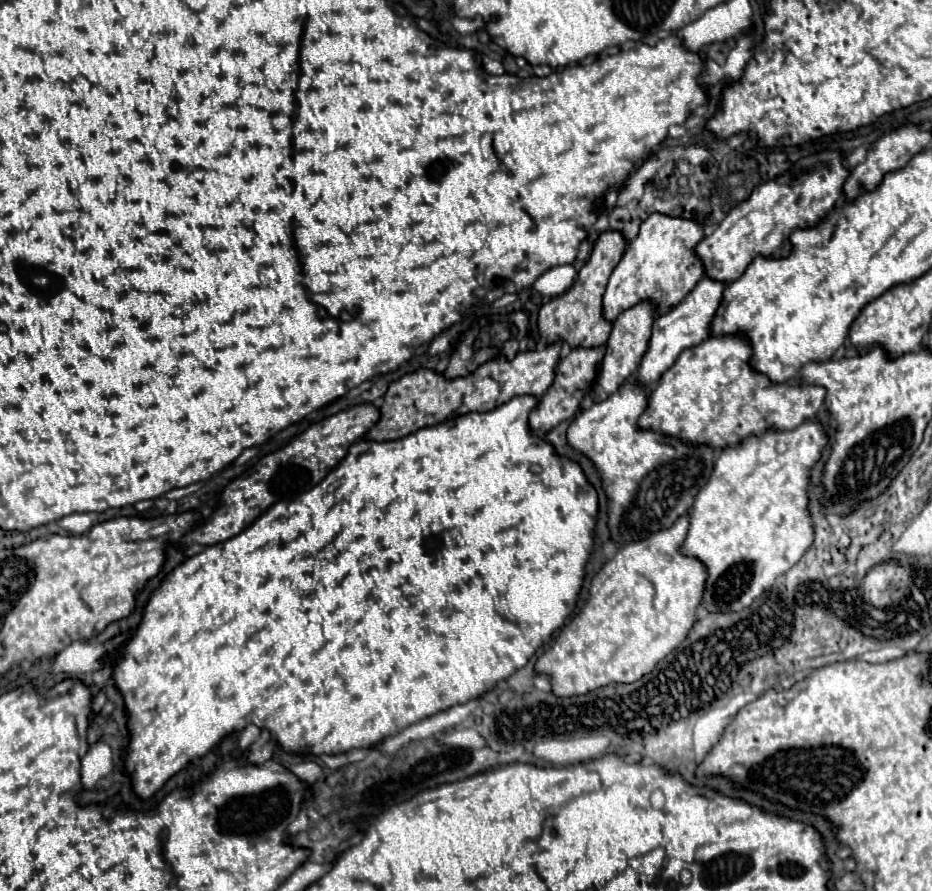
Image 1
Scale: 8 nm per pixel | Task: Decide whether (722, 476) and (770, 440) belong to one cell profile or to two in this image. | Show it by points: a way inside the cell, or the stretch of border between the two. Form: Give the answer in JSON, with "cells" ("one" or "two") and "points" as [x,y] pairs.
{"cells":"one","points":[[753,447]]}

